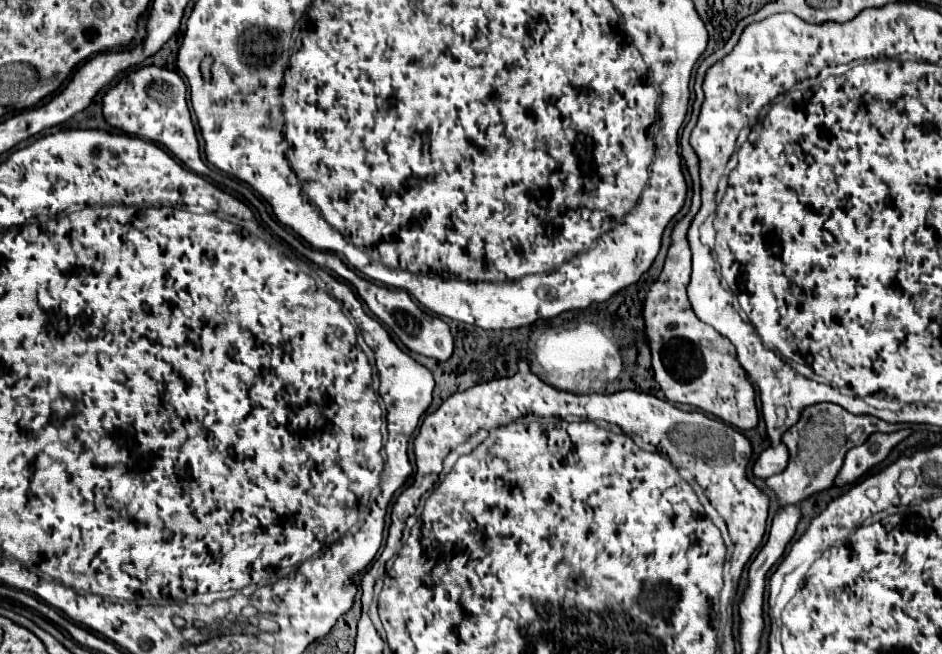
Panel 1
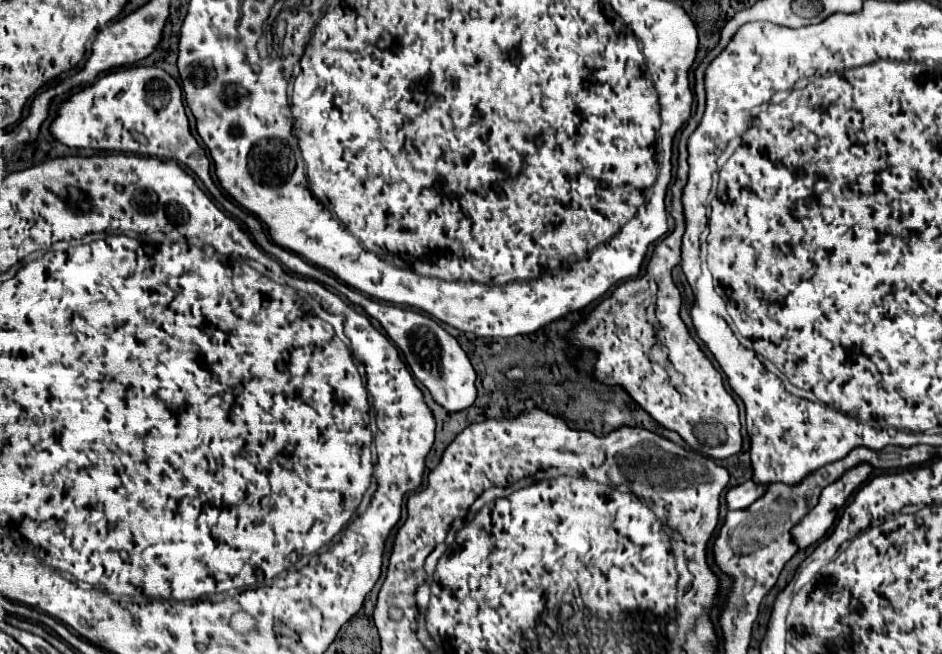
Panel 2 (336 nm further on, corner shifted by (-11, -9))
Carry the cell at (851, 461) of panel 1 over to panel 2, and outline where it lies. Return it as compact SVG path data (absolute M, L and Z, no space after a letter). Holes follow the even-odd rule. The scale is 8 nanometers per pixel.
M861 462L855 468L847 470L837 482L833 482L831 486L827 486L817 502L817 506L807 514L807 518L803 518L803 522L799 522L799 526L795 526L793 534L795 534L795 542L799 544L799 548L807 548L813 542L817 542L819 538L825 536L825 532L833 526L839 508L843 508L843 504L847 502L847 498L871 476L871 466L869 462Z

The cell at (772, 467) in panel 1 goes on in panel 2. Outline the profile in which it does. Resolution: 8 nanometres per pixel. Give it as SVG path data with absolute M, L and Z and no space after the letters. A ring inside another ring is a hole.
M747 480L739 486L733 486L727 492L727 506L729 510L739 510L739 508L747 508L751 506L757 498L761 498L767 492L769 484L757 484L753 480Z

